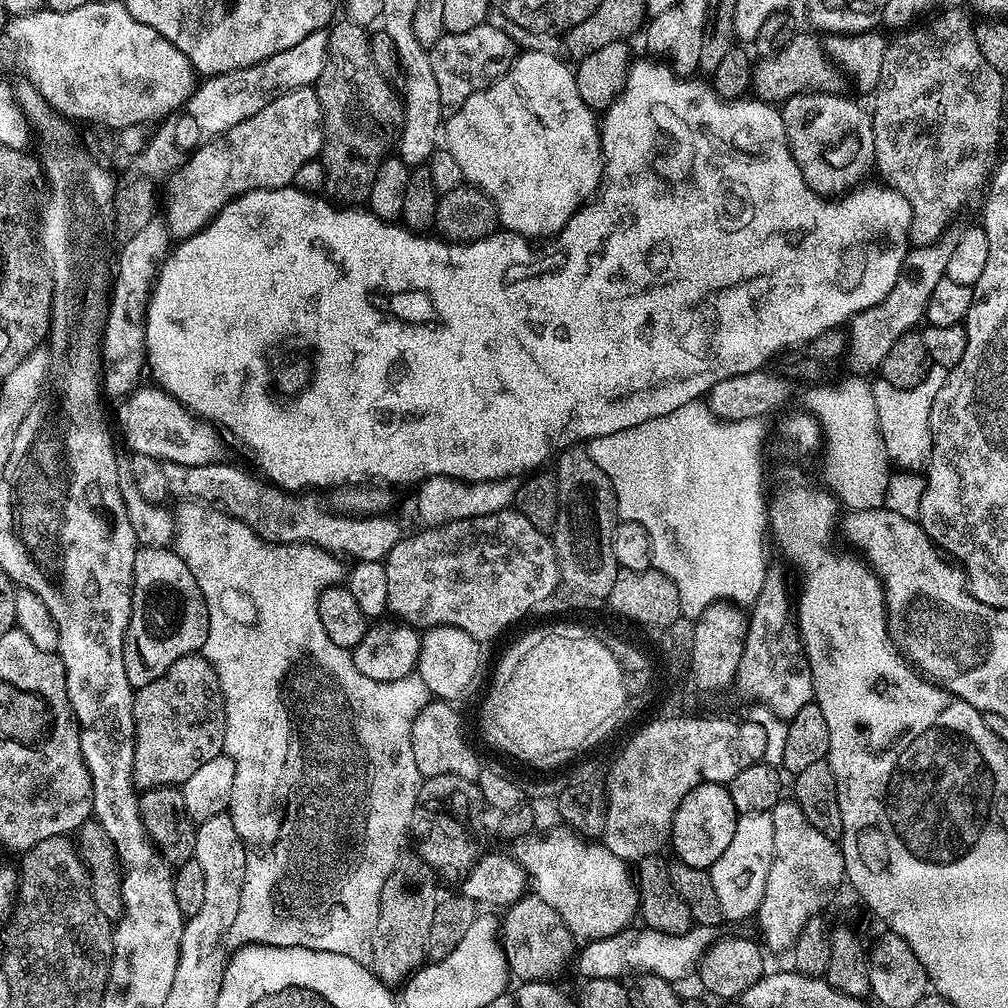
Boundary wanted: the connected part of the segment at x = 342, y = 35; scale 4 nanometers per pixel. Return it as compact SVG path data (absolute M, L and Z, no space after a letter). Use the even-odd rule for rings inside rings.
M345 18L340 22L333 23L328 32L328 60L314 85L324 121L324 144L318 158L326 170L324 192L341 205L360 206L370 198L374 174L397 139L402 106L375 69L366 28Z

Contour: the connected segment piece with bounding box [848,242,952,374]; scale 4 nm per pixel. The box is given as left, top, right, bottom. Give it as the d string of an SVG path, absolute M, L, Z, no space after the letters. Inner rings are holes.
M941 242L930 248L913 247L904 259L902 270L898 274L898 282L894 282L894 290L882 298L874 306L862 310L859 316L853 316L850 321L850 341L848 358L852 360L853 373L866 374L879 369L882 358L894 347L894 342L908 332L913 331L924 320L926 302L930 302L930 293L938 282L945 279L946 262L950 262L952 244Z

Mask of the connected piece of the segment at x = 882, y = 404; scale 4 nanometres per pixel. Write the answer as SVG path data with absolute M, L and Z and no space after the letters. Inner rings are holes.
M879 378L871 383L885 452L889 461L905 473L919 473L928 463L932 449L932 435L928 429L930 406L943 385L944 380L940 378L929 378L913 388L899 388Z

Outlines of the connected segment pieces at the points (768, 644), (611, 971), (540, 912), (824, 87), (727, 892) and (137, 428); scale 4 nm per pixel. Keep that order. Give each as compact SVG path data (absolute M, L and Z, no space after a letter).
M769 579L760 591L756 603L751 605L751 614L746 620L744 633L743 682L749 697L762 700L776 715L791 718L802 710L802 706L813 703L812 679L808 673L808 662L804 658L804 649L800 647L800 636L796 631L793 609L790 607L790 596L780 589L776 580Z
M701 924L693 926L681 936L662 934L653 928L637 928L632 926L613 936L587 941L581 947L584 949L580 953L577 951L574 956L581 977L584 980L620 980L624 968L629 968L632 972L640 972L639 974L651 974L663 980L679 982L687 978L691 968L693 971L699 965L705 950L718 936L717 929Z
M525 894L513 904L507 905L505 916L500 920L500 944L506 954L509 973L520 982L540 982L544 976L558 967L573 953L574 937L568 931L566 922L558 918L554 906L546 906L542 898Z
M797 31L793 35L792 41L778 53L777 56L765 56L752 69L752 87L751 91L761 100L769 102L783 102L791 96L796 96L799 92L834 92L837 94L847 93L848 80L850 84L849 73L845 72L839 64L829 59L824 52L824 45L821 37L807 36L806 33Z
M759 812L740 816L734 826L734 838L730 846L726 846L722 858L718 858L718 862L714 862L710 869L714 890L718 894L718 902L722 902L722 914L725 921L744 920L747 916L755 917L759 913L773 854L772 813Z
M137 387L136 391L128 393L117 403L120 405L116 408L116 424L129 453L186 467L211 465L216 448L208 441L207 434L190 420L189 413L159 388L144 387Z

